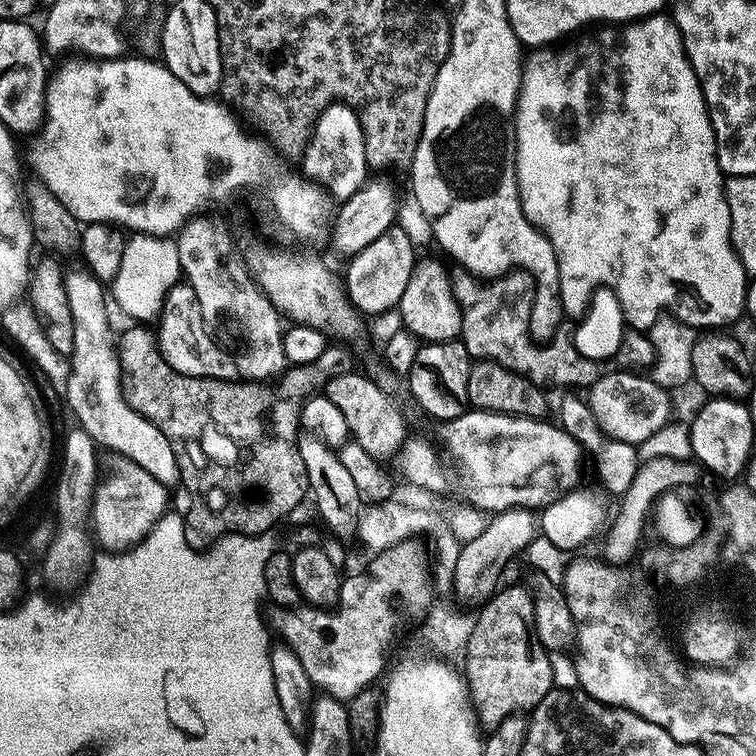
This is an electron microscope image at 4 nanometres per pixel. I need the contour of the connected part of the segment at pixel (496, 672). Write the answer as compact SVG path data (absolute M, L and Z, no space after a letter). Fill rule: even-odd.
M501 587L483 603L479 611L475 613L474 630L470 634L470 642L466 646L466 654L462 661L462 675L468 689L468 698L481 729L497 728L506 718L527 713L536 708L538 702L542 702L542 698L546 698L546 694L554 687L548 654L549 652L541 646L536 633L534 602L532 593L527 587Z

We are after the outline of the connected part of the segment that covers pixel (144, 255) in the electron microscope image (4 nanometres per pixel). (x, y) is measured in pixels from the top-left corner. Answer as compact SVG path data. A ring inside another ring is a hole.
M132 234L124 241L122 266L110 282L110 296L132 322L152 322L164 311L166 294L181 279L176 240L166 236Z

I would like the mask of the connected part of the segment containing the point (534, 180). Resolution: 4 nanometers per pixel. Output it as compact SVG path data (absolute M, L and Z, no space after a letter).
M649 14L642 20L624 22L619 26L600 26L592 31L596 30L589 36L577 35L559 46L540 46L529 51L532 53L529 56L527 53L523 61L520 93L516 96L514 135L520 205L528 221L548 239L550 246L554 246L564 311L568 314L575 312L575 317L582 317L597 289L609 288L617 296L624 321L631 329L646 332L660 318L659 310L662 308L676 308L675 319L691 324L697 330L723 329L720 328L723 324L732 324L739 316L745 315L744 299L750 277L732 248L730 206L724 197L726 177L718 166L716 139L708 108L704 105L704 95L688 61L680 31L676 29L676 23L664 14Z

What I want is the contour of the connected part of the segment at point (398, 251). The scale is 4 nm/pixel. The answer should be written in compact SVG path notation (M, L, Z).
M393 226L385 230L378 238L374 238L374 242L370 242L370 246L347 261L346 296L349 301L352 299L351 307L369 317L388 312L391 308L393 311L406 290L406 282L410 282L417 259L418 253L406 229Z

